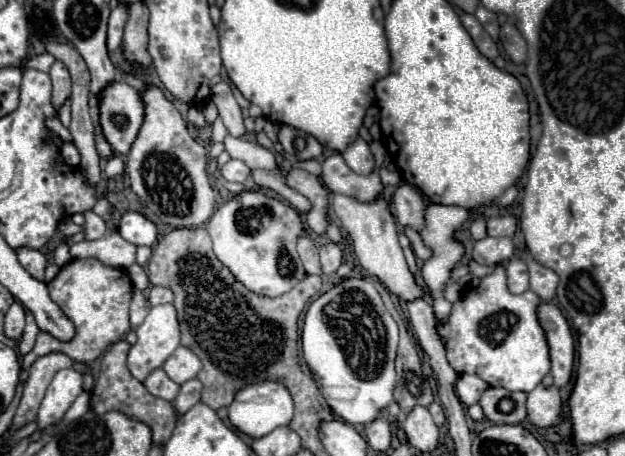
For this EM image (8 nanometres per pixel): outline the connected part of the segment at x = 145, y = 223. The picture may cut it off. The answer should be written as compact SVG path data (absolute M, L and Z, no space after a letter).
M126 212L122 216L118 234L134 246L152 246L156 242L156 226L138 212Z

